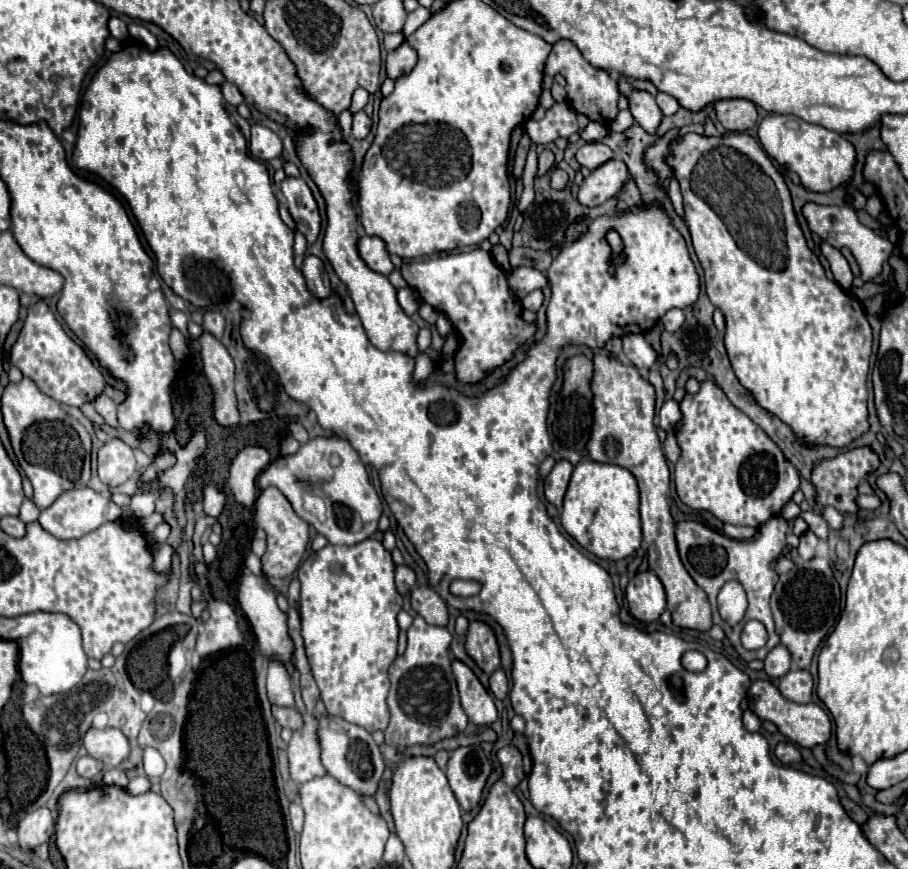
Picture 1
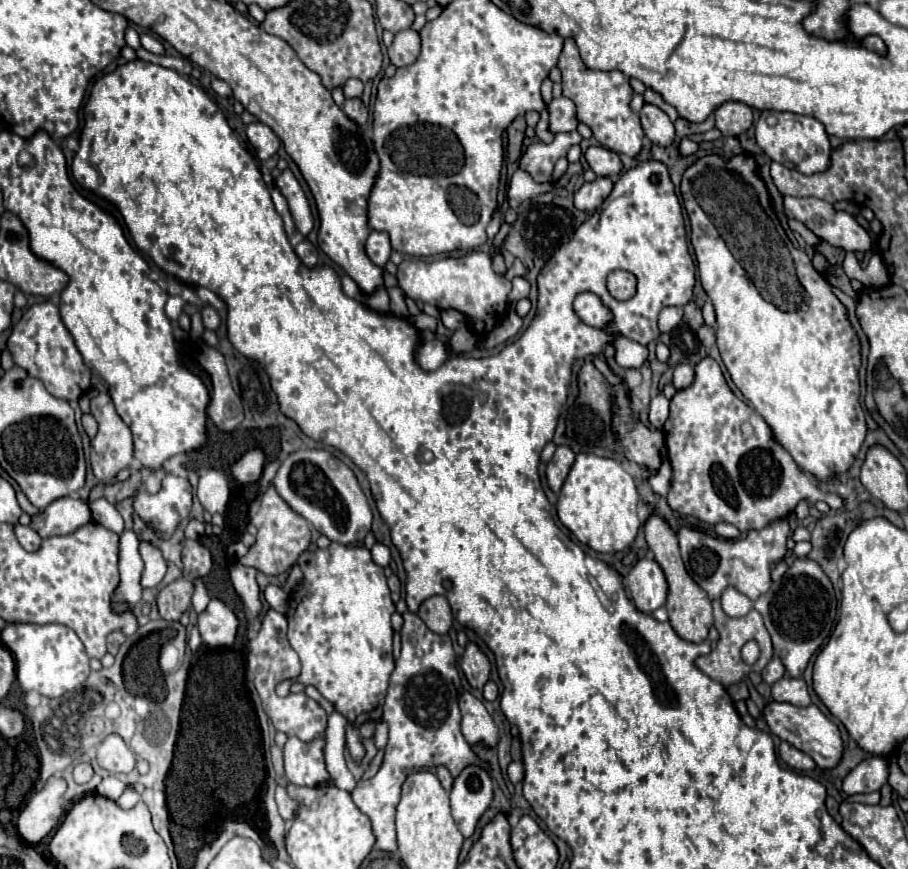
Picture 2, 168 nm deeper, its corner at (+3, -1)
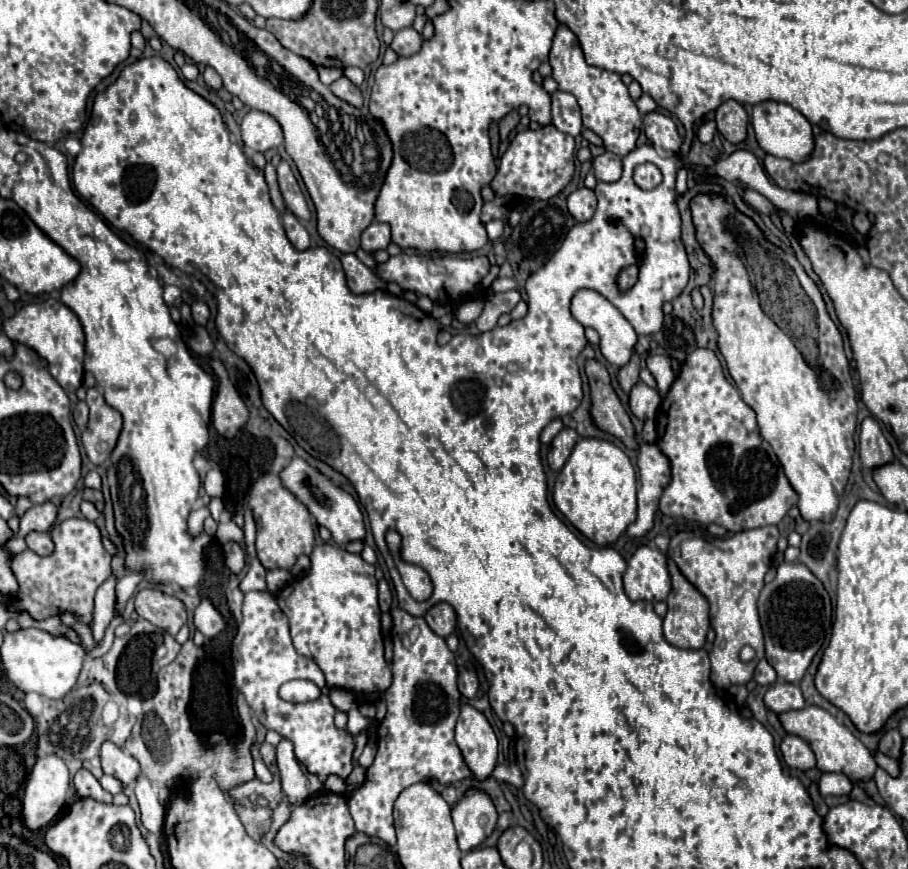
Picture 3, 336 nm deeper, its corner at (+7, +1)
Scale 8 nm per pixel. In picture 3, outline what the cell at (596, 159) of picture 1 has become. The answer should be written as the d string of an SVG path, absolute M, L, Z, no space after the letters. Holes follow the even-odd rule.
M603 152L593 158L593 174L599 182L617 182L621 178L621 158L613 152Z

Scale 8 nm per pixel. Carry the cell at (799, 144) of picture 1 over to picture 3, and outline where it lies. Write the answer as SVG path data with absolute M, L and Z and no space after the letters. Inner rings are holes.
M765 100L765 102L755 104L753 114L751 114L751 124L753 124L759 146L767 154L781 156L781 158L787 158L793 162L801 162L801 160L807 160L813 152L813 130L811 130L809 120L785 102Z

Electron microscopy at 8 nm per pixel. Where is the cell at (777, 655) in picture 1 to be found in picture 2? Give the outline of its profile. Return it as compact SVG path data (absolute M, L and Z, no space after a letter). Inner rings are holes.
M775 656L775 658L769 662L769 666L765 666L765 670L761 672L761 676L763 676L763 680L765 680L767 684L777 682L779 678L785 676L785 666L783 666L783 662Z

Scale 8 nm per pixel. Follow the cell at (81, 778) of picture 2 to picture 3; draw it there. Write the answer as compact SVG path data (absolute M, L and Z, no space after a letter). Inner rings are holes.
M81 768L75 778L73 778L73 784L77 788L77 794L81 798L93 798L93 800L99 800L99 802L113 802L113 796L109 792L105 792L99 784L99 780L85 768Z

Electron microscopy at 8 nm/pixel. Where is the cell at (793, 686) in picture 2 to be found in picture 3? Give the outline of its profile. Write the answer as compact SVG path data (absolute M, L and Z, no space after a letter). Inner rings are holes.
M781 680L769 686L769 690L763 696L763 702L775 714L805 708L805 700L803 700L803 694L801 694L799 686L789 684L789 682L781 682Z

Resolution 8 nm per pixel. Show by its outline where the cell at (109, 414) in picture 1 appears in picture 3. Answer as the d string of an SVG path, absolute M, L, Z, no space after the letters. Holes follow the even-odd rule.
M97 388L87 390L85 402L91 410L91 416L85 432L81 434L81 442L89 460L93 464L103 464L117 444L123 420L115 408L105 404Z

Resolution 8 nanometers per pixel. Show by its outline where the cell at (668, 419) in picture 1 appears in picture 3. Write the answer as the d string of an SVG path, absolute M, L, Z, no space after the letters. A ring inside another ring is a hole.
M637 382L629 392L629 408L639 420L655 418L657 408L661 404L659 392L655 388L649 388L643 382Z

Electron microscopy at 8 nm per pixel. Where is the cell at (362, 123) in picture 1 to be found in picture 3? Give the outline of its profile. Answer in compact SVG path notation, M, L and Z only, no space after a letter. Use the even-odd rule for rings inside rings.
M341 76L339 80L335 80L335 82L329 86L329 90L331 90L335 96L339 96L341 100L349 102L351 106L357 106L357 108L363 106L363 94L361 94L361 90L359 90L349 78L345 78L345 76Z

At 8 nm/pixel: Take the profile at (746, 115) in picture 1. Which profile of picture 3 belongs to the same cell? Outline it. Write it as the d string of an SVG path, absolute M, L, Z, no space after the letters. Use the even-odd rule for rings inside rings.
M729 100L729 102L721 104L715 112L715 122L717 122L717 130L723 134L725 140L739 144L747 138L749 116L739 102Z

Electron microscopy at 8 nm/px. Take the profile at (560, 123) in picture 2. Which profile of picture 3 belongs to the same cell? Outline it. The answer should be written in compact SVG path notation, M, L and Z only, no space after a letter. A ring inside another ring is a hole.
M557 90L551 94L551 98L553 98L553 126L565 134L579 136L583 124L581 124L581 110L575 96Z

